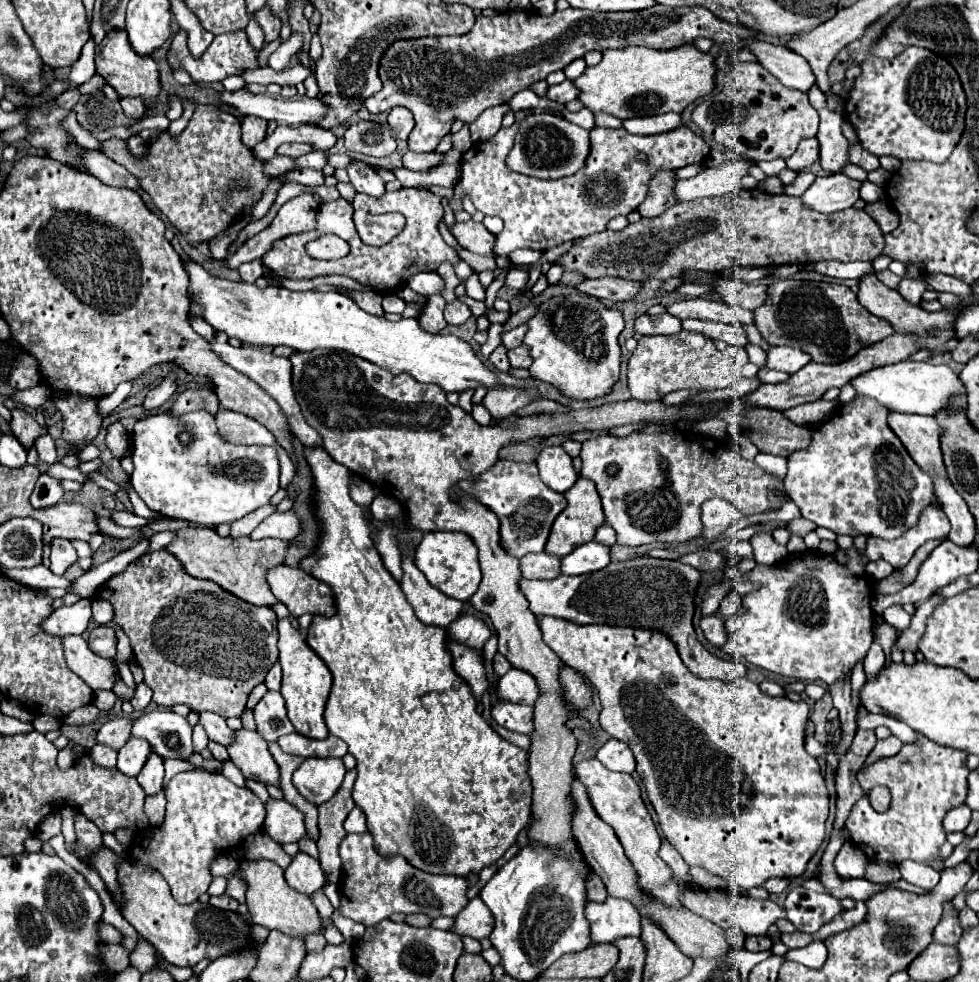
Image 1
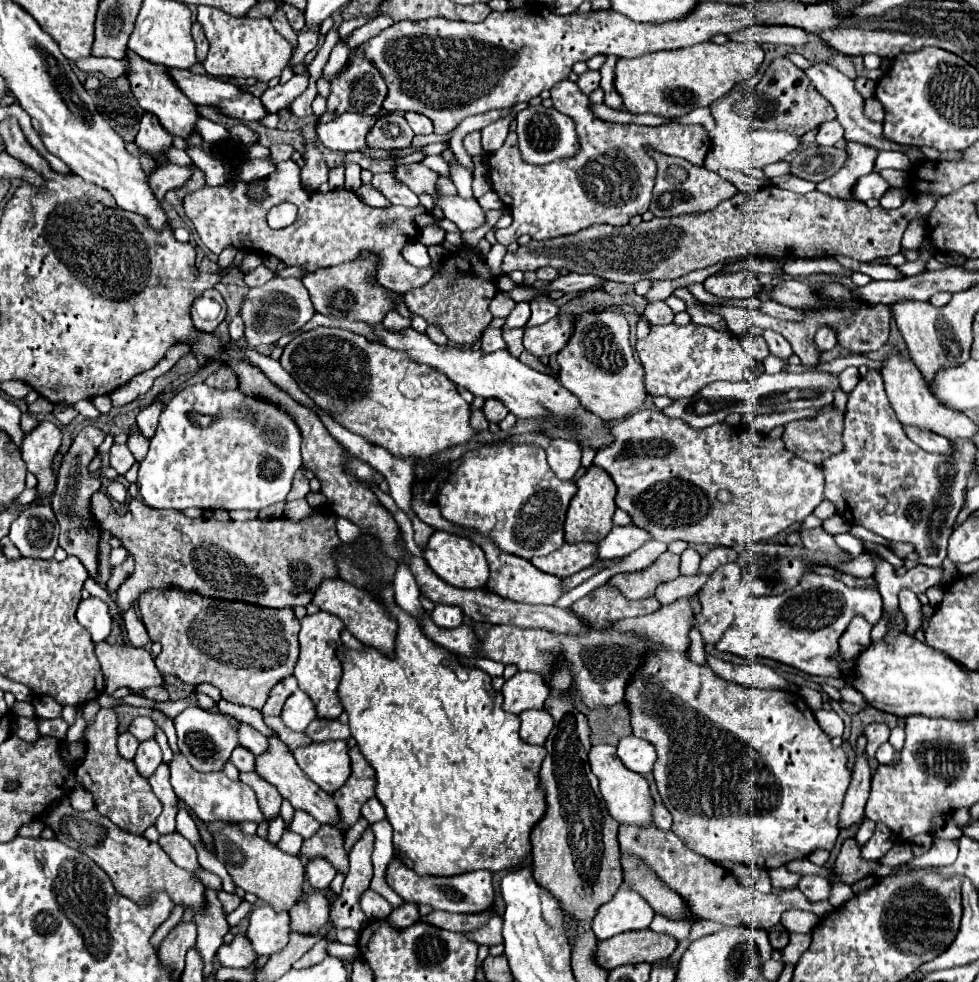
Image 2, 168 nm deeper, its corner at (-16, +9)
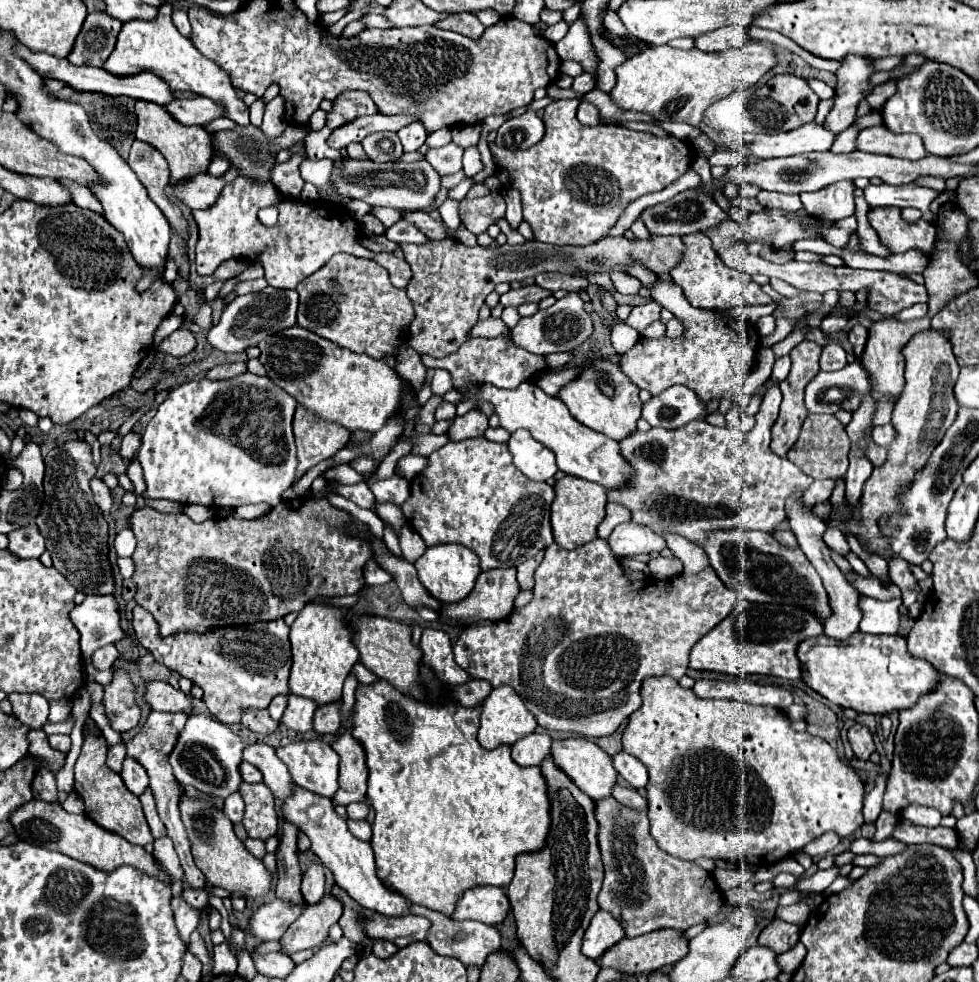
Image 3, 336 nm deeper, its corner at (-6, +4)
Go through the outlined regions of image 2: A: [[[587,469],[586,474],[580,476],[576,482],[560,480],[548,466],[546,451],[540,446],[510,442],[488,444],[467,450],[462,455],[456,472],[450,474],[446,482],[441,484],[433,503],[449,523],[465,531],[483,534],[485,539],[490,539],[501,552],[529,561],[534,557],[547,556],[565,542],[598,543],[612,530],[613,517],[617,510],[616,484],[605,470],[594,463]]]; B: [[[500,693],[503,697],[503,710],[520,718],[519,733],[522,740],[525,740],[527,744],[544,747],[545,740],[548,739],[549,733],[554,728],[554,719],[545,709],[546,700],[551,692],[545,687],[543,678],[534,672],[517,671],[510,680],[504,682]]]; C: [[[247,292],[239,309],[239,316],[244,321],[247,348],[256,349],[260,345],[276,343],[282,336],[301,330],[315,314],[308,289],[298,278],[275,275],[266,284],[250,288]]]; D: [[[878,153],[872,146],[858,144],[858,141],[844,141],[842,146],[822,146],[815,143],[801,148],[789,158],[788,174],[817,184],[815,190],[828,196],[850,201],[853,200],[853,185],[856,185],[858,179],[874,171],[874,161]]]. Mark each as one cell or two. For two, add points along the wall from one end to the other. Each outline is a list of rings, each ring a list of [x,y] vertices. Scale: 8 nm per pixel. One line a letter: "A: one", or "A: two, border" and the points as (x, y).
A: two, border (575, 482), (576, 491), (569, 500), (563, 522), (565, 541)
B: two, border (544, 709), (526, 709), (518, 715)
C: one
D: two, border (843, 144), (848, 154), (845, 162), (835, 173), (817, 184)

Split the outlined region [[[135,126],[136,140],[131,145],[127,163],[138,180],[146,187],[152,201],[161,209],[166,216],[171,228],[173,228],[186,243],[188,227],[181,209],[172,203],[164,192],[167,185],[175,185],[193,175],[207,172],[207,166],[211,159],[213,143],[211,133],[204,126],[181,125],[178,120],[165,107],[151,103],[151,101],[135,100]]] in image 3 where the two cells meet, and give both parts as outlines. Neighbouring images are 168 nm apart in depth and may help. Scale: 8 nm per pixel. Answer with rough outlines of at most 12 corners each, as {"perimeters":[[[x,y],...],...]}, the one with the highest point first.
{"perimeters":[[[135,100],[136,140],[166,158],[170,186],[207,172],[204,126]],[[135,140],[127,163],[152,201],[186,243],[181,209],[164,192],[170,184],[166,158]]]}

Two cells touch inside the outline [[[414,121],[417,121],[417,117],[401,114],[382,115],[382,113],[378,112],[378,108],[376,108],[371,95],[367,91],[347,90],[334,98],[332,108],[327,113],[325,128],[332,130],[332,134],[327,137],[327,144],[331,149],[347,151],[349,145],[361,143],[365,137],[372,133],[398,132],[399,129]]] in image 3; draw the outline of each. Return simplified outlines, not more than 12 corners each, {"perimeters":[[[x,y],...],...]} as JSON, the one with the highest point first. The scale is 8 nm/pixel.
{"perimeters":[[[347,90],[332,101],[333,130],[378,108],[367,91]],[[363,115],[333,129],[331,149],[347,151],[372,133],[398,132],[417,117]]]}

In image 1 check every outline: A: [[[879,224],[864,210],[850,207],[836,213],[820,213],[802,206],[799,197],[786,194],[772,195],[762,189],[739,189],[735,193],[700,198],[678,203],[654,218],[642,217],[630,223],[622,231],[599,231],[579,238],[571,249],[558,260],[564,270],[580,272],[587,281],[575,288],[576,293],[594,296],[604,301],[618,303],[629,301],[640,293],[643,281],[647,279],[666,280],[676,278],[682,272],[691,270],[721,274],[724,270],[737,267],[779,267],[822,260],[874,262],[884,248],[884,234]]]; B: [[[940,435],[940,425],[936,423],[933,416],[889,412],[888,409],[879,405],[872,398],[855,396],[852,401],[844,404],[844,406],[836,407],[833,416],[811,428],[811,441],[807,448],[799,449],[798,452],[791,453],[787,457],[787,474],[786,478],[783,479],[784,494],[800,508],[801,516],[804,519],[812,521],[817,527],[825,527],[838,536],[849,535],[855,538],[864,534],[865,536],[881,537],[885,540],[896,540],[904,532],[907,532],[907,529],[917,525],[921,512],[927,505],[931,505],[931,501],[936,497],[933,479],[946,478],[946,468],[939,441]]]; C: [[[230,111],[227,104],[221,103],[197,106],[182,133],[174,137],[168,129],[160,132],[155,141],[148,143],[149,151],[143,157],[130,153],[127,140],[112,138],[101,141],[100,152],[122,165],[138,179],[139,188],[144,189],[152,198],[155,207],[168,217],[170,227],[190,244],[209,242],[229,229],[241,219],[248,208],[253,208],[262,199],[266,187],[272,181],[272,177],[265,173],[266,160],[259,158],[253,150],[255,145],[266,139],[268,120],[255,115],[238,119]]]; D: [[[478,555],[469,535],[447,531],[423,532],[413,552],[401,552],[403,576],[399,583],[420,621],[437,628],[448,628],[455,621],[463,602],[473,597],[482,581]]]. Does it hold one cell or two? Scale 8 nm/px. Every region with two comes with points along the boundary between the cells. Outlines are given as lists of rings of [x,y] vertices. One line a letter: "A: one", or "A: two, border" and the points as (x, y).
A: two, border (587, 279), (610, 275), (642, 281)
B: two, border (889, 412), (887, 415), (889, 428), (903, 444), (903, 447), (914, 463), (932, 479)
C: two, border (241, 119), (241, 140), (252, 147)
D: two, border (414, 551), (415, 566), (425, 578), (445, 594), (463, 601)

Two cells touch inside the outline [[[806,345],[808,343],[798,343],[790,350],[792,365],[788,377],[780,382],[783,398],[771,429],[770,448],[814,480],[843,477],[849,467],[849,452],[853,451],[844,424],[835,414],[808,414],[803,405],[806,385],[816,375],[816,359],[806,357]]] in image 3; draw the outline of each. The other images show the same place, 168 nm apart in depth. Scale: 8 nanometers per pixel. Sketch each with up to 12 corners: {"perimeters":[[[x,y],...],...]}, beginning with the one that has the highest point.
{"perimeters":[[[806,345],[790,350],[770,448],[785,458],[808,416],[803,394],[816,375]],[[808,414],[787,461],[843,477],[853,451],[835,414]]]}

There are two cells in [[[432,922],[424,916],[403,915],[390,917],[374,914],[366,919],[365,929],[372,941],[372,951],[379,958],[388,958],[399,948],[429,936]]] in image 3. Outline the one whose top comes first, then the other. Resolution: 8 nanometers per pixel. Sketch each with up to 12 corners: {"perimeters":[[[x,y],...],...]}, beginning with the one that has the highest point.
{"perimeters":[[[424,916],[366,919],[369,939],[387,938],[398,948],[429,936]],[[374,938],[372,951],[379,958],[388,958],[399,949],[387,938]]]}

